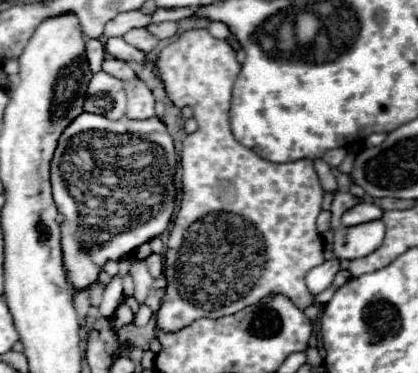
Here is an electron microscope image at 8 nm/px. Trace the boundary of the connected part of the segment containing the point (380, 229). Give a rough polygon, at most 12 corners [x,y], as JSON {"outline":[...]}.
{"outline":[[383,220],[335,230],[339,260],[369,256],[385,238]]}

